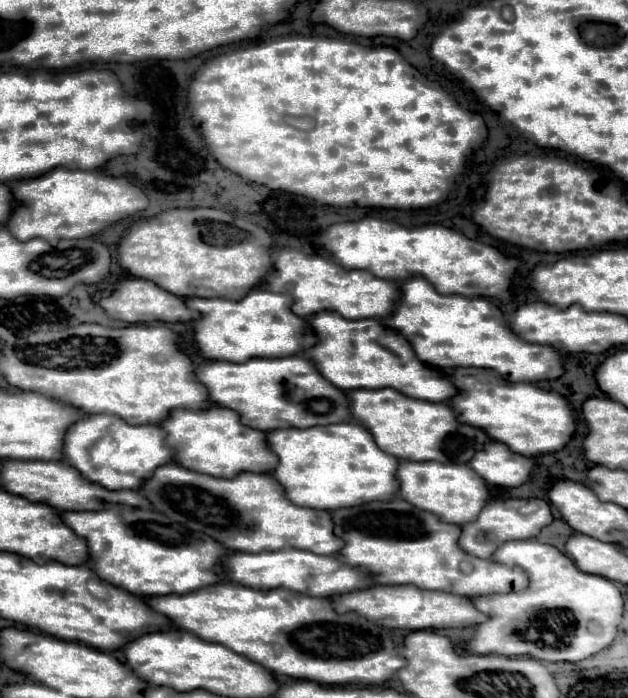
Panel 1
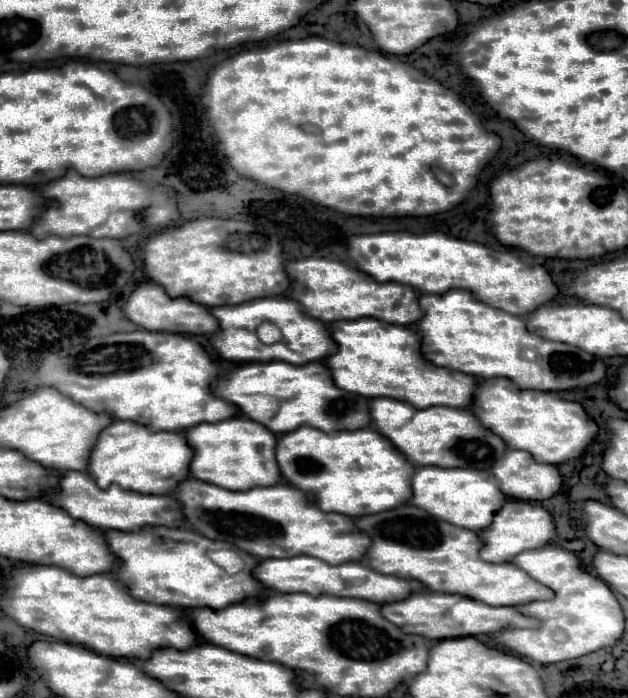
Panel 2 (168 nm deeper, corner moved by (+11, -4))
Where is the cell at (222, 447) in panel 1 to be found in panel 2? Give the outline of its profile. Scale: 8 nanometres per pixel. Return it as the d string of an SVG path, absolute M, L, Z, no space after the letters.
M236 415L232 419L218 421L218 423L200 423L192 429L188 429L186 437L188 437L190 445L194 447L194 459L190 465L194 479L200 479L206 483L216 483L218 487L228 487L232 491L246 491L252 487L272 487L272 483L282 481L280 469L276 467L276 439L278 437L272 431L268 431L264 425L252 421L244 415Z

